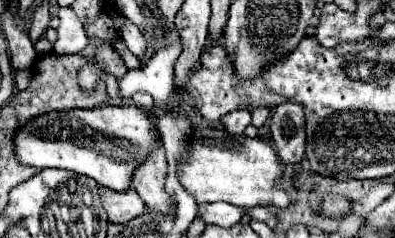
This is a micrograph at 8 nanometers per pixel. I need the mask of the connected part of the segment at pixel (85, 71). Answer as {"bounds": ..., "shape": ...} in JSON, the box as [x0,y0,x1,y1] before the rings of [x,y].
{"bounds":[78,64,100,92],"shape":[[[86,64],[86,66],[80,70],[78,82],[80,82],[80,86],[82,86],[84,92],[90,92],[90,90],[94,88],[94,84],[96,84],[96,80],[98,80],[98,74],[100,74],[100,70],[98,70],[96,64]]]}

